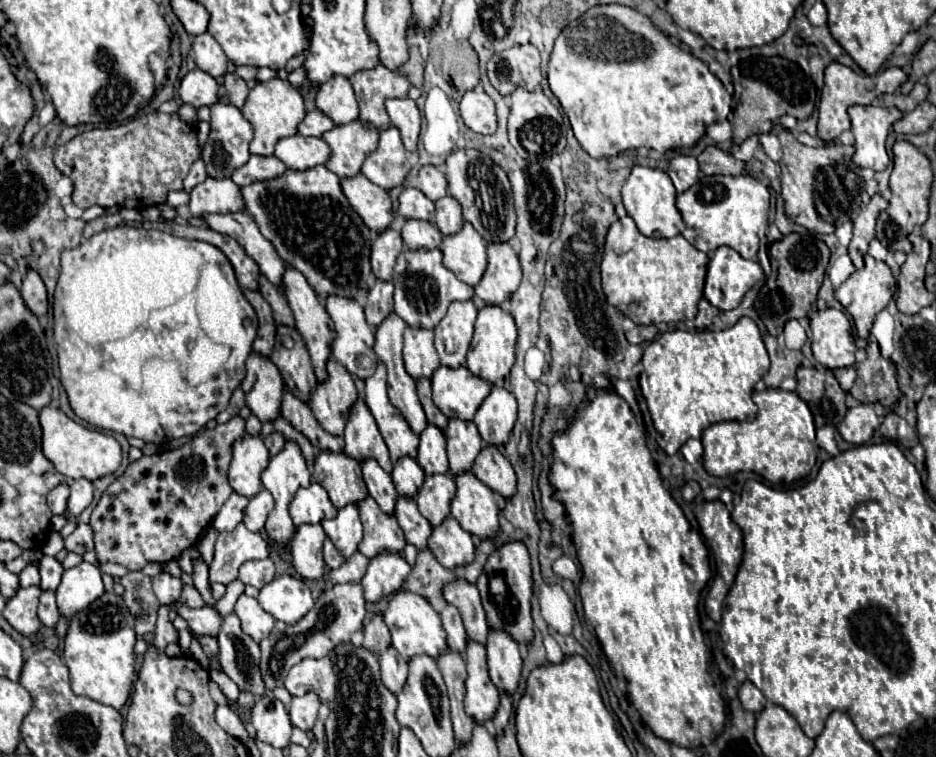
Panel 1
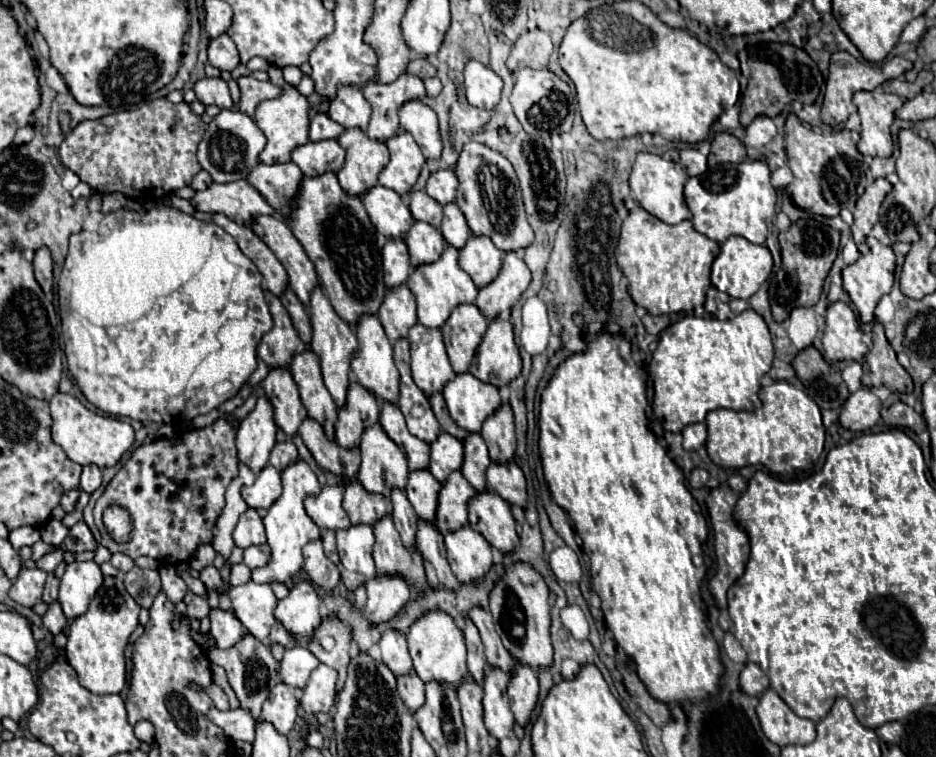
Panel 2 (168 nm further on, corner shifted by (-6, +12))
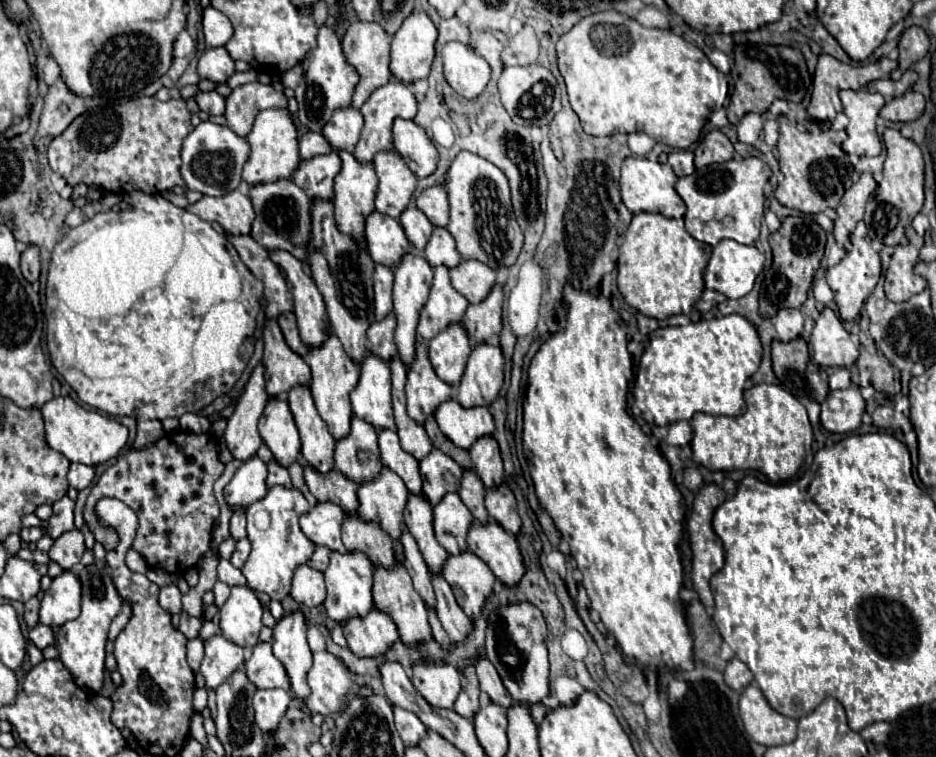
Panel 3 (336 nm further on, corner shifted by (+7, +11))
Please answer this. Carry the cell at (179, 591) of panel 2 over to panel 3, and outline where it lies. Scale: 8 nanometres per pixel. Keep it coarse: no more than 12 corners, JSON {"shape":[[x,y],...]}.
{"shape":[[175,585],[163,587],[159,605],[169,615],[181,615],[181,593]]}

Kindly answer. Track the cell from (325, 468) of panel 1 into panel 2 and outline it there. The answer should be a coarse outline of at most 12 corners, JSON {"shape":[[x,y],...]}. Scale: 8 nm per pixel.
{"shape":[[342,476],[342,506],[354,524],[390,514],[384,494]]}

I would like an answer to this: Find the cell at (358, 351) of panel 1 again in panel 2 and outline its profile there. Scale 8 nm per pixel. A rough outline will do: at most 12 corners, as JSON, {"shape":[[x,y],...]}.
{"shape":[[374,314],[356,326],[352,374],[378,400],[396,402],[400,374]]}

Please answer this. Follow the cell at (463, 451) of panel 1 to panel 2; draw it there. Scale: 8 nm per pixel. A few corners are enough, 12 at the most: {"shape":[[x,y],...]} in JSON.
{"shape":[[482,434],[464,440],[460,472],[478,490],[486,490],[490,456]]}

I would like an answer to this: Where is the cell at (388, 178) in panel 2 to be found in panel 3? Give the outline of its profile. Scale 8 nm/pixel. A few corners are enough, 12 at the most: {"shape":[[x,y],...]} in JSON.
{"shape":[[395,153],[373,159],[379,177],[375,209],[399,219],[417,177]]}

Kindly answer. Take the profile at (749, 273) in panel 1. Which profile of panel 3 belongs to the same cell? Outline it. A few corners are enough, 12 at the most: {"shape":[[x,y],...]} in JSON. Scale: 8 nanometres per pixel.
{"shape":[[723,239],[713,247],[705,287],[729,299],[753,289],[765,257]]}

